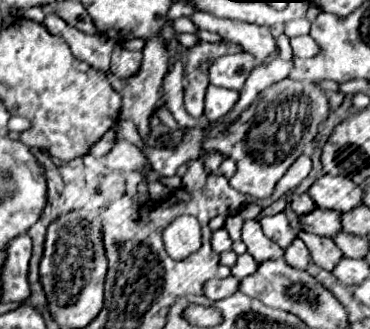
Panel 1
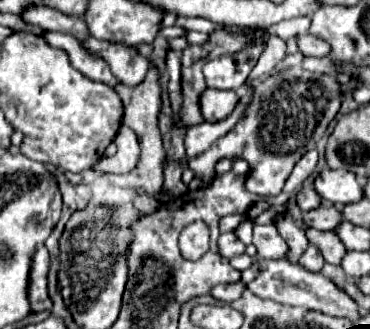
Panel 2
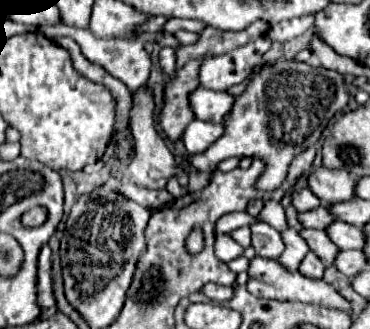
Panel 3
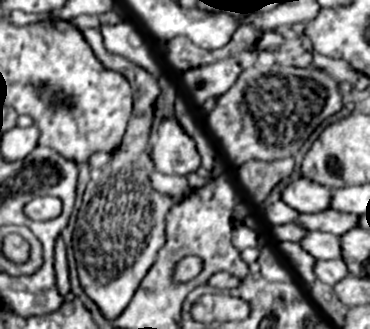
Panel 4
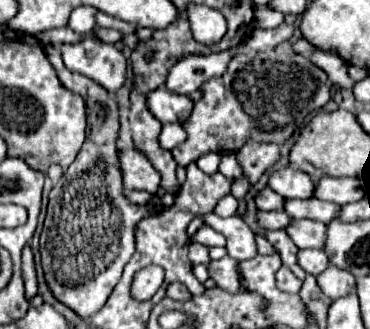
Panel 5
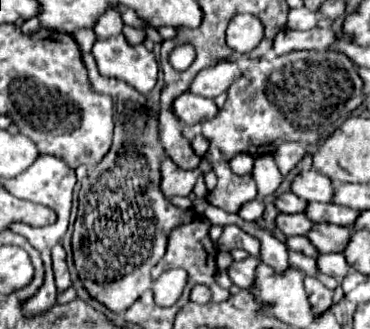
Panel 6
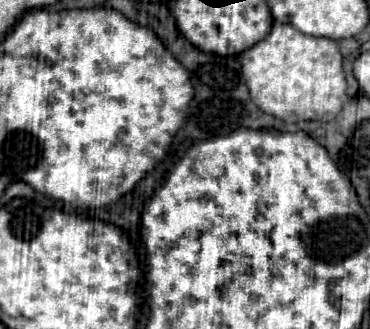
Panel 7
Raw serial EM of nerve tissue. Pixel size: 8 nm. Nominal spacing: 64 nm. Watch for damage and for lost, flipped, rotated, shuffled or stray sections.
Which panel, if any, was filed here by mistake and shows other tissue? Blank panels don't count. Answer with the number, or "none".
7

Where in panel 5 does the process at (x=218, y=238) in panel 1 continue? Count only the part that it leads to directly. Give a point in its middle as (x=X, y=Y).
(x=199, y=253)

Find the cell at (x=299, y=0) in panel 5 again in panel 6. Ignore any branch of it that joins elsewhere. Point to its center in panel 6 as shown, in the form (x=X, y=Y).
(x=332, y=9)

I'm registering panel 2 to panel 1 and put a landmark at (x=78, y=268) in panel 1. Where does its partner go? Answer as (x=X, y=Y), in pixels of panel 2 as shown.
(x=93, y=278)

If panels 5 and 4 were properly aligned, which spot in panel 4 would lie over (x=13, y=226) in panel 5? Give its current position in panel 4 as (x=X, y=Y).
(x=47, y=218)

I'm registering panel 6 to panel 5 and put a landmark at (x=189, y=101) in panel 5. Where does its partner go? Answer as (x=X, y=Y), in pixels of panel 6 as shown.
(x=221, y=105)

